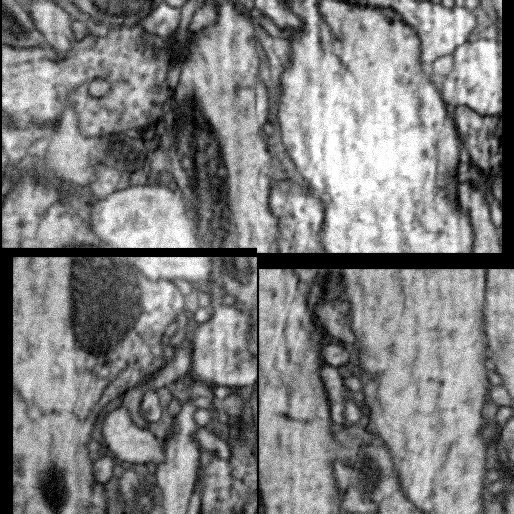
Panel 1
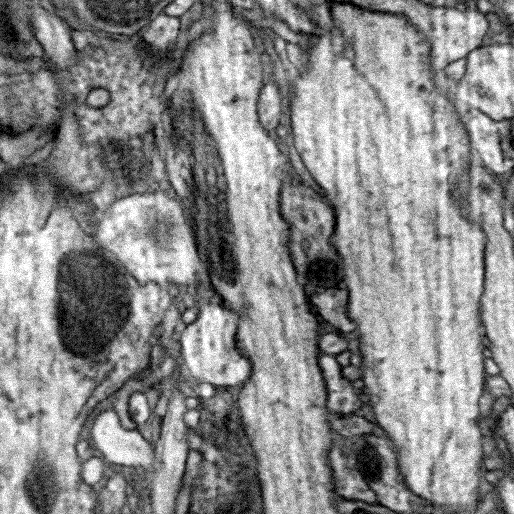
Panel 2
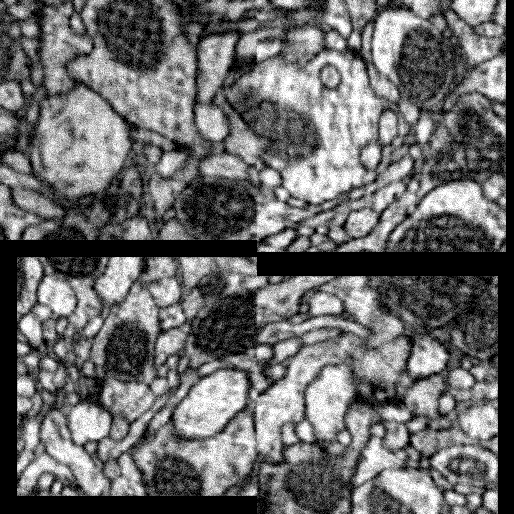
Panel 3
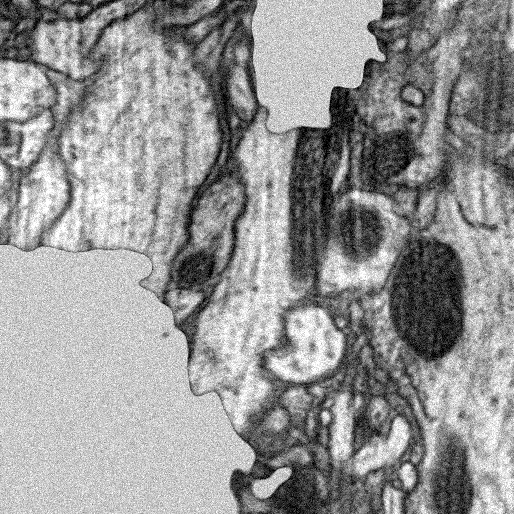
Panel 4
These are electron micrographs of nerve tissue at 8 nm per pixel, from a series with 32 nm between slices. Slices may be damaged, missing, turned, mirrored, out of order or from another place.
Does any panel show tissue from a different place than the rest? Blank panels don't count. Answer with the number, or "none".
3

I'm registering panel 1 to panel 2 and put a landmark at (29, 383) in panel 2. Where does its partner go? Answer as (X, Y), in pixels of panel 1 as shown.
(41, 382)

